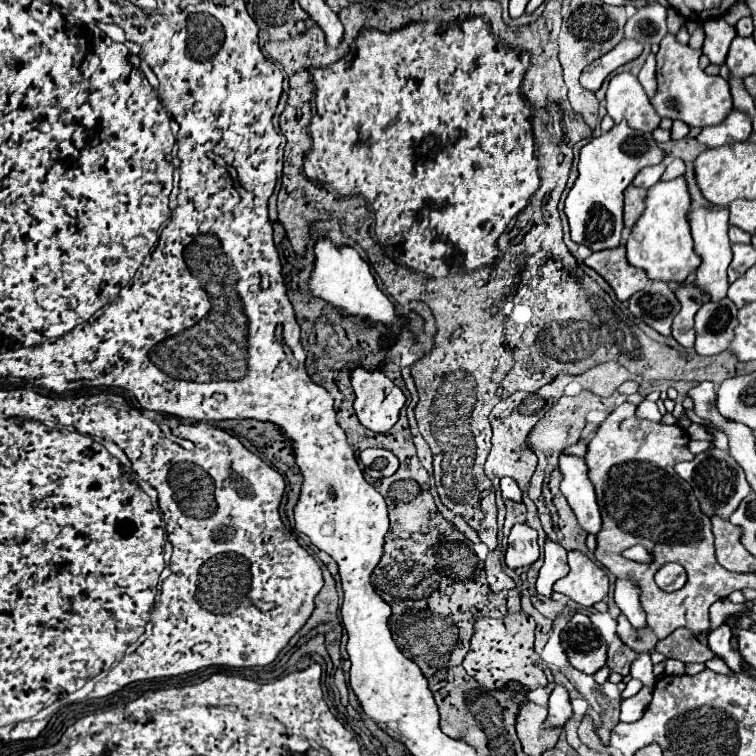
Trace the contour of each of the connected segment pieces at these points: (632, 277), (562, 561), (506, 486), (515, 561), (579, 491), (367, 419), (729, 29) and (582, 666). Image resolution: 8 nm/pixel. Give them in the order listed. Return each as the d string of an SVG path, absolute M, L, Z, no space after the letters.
M623 247L591 253L585 259L585 265L595 269L613 287L619 301L627 301L633 293L641 291L649 281L643 269L629 265Z
M547 539L545 541L545 563L543 563L539 577L537 577L537 593L551 597L553 583L559 581L561 577L565 577L567 573L569 573L567 551L561 549L561 545Z
M503 477L501 479L501 493L503 493L505 499L521 501L521 489L517 487L517 483L511 477Z
M517 523L509 535L509 549L505 561L511 569L533 565L539 559L537 531L527 523Z
M561 455L559 467L563 473L561 493L565 495L567 503L571 505L573 513L583 531L597 535L601 531L601 513L595 501L595 489L587 475L587 465L583 457Z
M355 369L353 375L351 375L351 385L353 385L353 391L355 391L355 413L359 417L359 421L371 429L371 431L377 431L377 433L385 433L389 431L397 419L399 419L399 411L405 403L405 395L403 391L391 383L381 371L365 371L365 369Z
M715 17L713 21L705 21L705 43L703 53L709 57L713 65L723 65L727 59L727 51L737 31L733 25L727 25L723 17Z
M581 611L575 613L563 629L561 645L569 663L587 675L595 675L607 661L605 639Z

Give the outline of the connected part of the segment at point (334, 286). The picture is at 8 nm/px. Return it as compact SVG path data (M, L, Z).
M321 241L315 245L315 253L317 263L309 279L309 291L315 297L329 301L333 307L339 307L345 315L369 317L371 321L381 321L383 325L389 325L393 331L401 329L403 319L395 315L393 303L379 291L369 271L369 265L359 257L353 247L335 247L331 241Z

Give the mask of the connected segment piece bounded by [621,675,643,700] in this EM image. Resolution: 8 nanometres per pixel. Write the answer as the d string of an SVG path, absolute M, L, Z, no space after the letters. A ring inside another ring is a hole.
M627 675L622 680L622 682L626 684L626 688L621 693L621 700L637 694L643 687L643 684L640 681L631 678L631 675Z

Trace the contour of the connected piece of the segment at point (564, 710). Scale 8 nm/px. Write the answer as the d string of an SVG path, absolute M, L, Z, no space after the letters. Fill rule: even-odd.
M555 685L549 697L549 719L545 721L545 727L563 727L567 719L571 719L569 693L563 685Z

